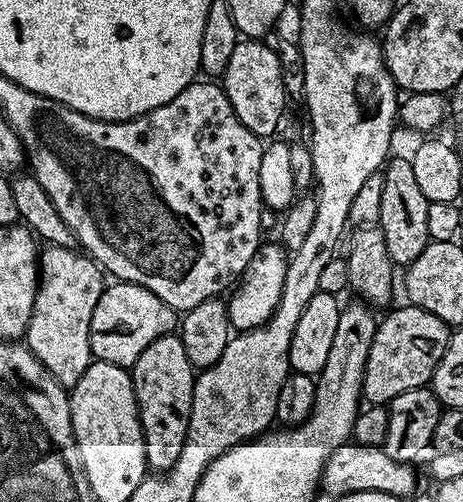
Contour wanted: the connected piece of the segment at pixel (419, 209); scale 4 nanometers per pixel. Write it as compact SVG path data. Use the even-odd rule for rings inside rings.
M392 157L382 167L383 183L381 184L381 216L378 228L385 236L385 248L396 267L410 266L421 252L425 252L429 241L429 202L425 192L417 185L410 157Z

